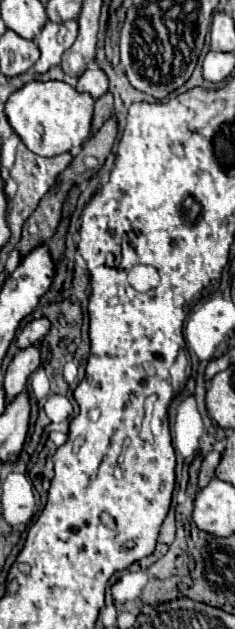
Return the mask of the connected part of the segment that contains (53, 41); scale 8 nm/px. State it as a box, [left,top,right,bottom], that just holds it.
[34,19,78,73]

